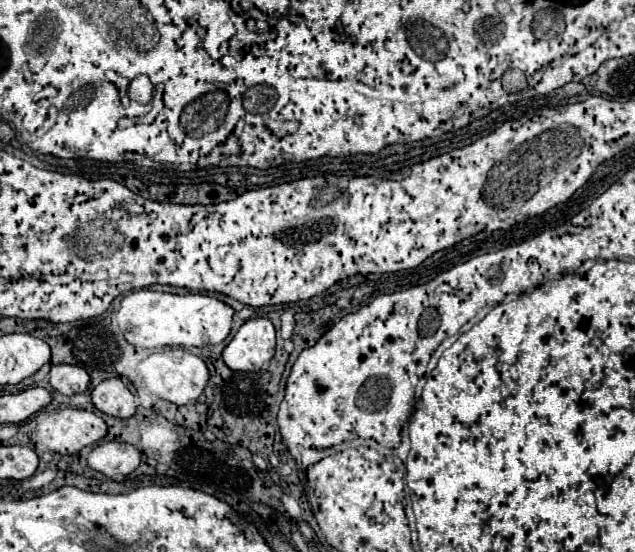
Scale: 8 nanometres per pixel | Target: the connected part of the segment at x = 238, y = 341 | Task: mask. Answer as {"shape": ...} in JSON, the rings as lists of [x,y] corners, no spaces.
{"shape":[[[254,318],[254,320],[248,320],[240,326],[240,330],[232,338],[232,342],[224,348],[222,356],[224,356],[224,362],[228,364],[228,368],[232,368],[232,370],[242,370],[242,372],[256,370],[258,372],[264,366],[264,362],[272,360],[274,350],[276,350],[274,324],[268,318]]]}

